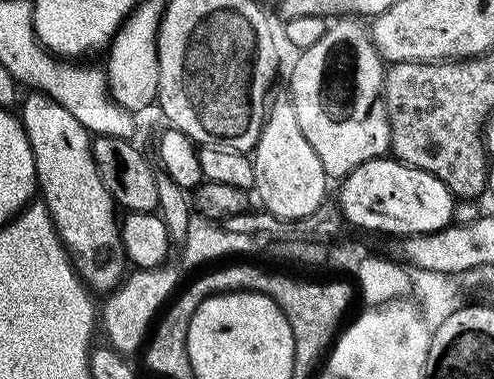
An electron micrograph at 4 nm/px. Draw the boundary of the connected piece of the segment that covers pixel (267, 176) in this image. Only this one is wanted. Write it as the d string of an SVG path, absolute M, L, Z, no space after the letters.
M275 100L266 114L266 125L258 140L258 146L252 151L254 162L253 192L262 200L261 208L281 221L299 221L301 217L312 215L327 200L326 184L328 178L320 159L316 159L316 151L312 151L312 143L304 139L304 131L300 131L300 123L296 123L296 111L289 100Z

